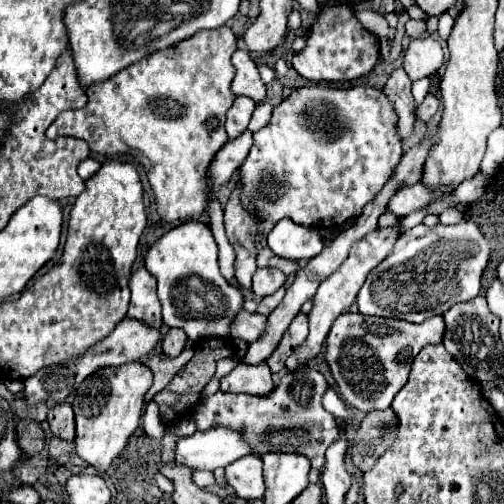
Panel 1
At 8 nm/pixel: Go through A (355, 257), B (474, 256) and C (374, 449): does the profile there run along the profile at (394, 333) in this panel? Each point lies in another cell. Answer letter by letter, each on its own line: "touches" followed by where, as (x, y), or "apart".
A: touches (330, 328)
B: touches (398, 318)
C: touches (378, 409)

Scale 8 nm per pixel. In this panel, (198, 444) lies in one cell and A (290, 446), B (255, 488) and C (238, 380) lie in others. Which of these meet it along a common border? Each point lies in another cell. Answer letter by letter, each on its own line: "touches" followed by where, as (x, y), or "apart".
A: touches (232, 429)
B: touches (238, 458)
C: apart

